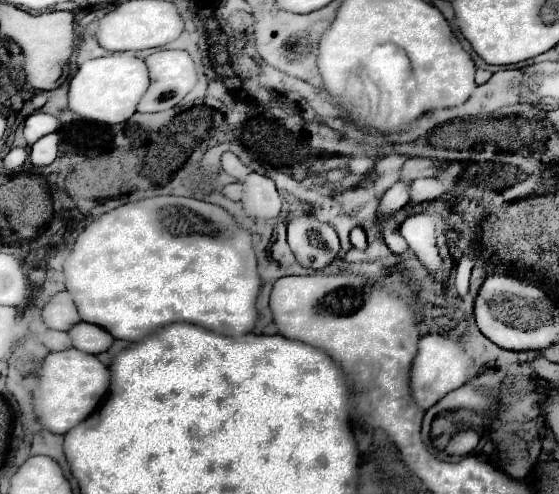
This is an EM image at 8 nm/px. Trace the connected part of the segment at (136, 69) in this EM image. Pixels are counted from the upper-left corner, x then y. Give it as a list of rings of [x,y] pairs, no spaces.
[[[112,53],[100,59],[90,59],[80,65],[78,73],[70,81],[68,107],[82,119],[116,125],[128,121],[136,113],[138,99],[142,99],[148,85],[150,75],[146,61],[134,53]]]

